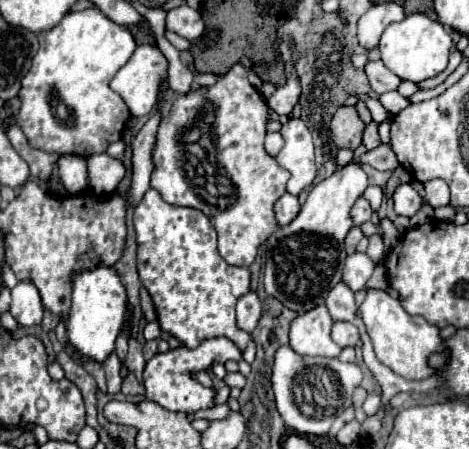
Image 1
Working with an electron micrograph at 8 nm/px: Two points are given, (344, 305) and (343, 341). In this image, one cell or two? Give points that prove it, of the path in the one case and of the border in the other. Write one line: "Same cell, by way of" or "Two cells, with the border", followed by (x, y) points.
Two cells, with the border (333, 322), (349, 321), (353, 324), (356, 324), (357, 328), (361, 329)

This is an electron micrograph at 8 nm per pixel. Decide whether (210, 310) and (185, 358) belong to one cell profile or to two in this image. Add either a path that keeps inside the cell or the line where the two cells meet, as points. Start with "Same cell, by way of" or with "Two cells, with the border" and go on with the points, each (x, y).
Two cells, with the border (183, 346), (193, 349), (208, 339), (226, 337), (243, 352)

